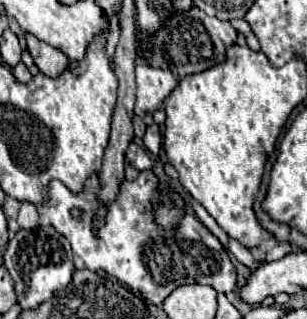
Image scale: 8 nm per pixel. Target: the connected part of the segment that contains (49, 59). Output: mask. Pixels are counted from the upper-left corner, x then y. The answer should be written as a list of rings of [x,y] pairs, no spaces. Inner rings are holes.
[[[25,34],[25,42],[27,42],[27,50],[29,50],[29,54],[41,74],[55,78],[69,64],[69,58],[61,50],[37,40],[33,34]]]

